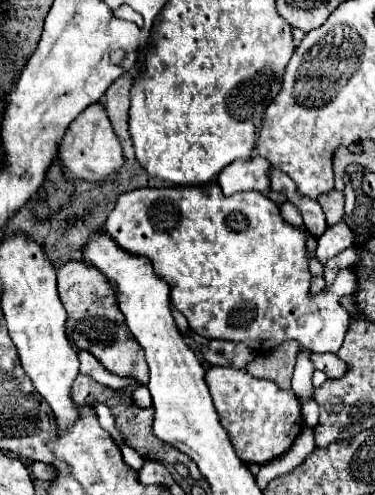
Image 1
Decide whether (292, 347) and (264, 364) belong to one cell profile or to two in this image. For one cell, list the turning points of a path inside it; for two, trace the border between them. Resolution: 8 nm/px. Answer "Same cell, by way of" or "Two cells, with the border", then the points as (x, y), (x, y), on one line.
Same cell, by way of (282, 359)

